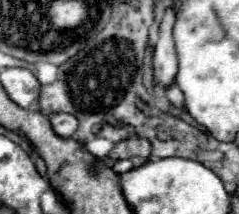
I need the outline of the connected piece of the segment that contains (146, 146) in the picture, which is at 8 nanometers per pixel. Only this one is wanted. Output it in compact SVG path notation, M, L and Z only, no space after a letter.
M134 135L134 137L130 137L130 139L118 141L118 143L114 145L114 149L110 151L108 159L110 159L110 161L116 161L116 159L130 159L130 157L136 157L136 155L148 159L148 157L150 157L150 149L152 149L152 145L150 145L148 139Z

